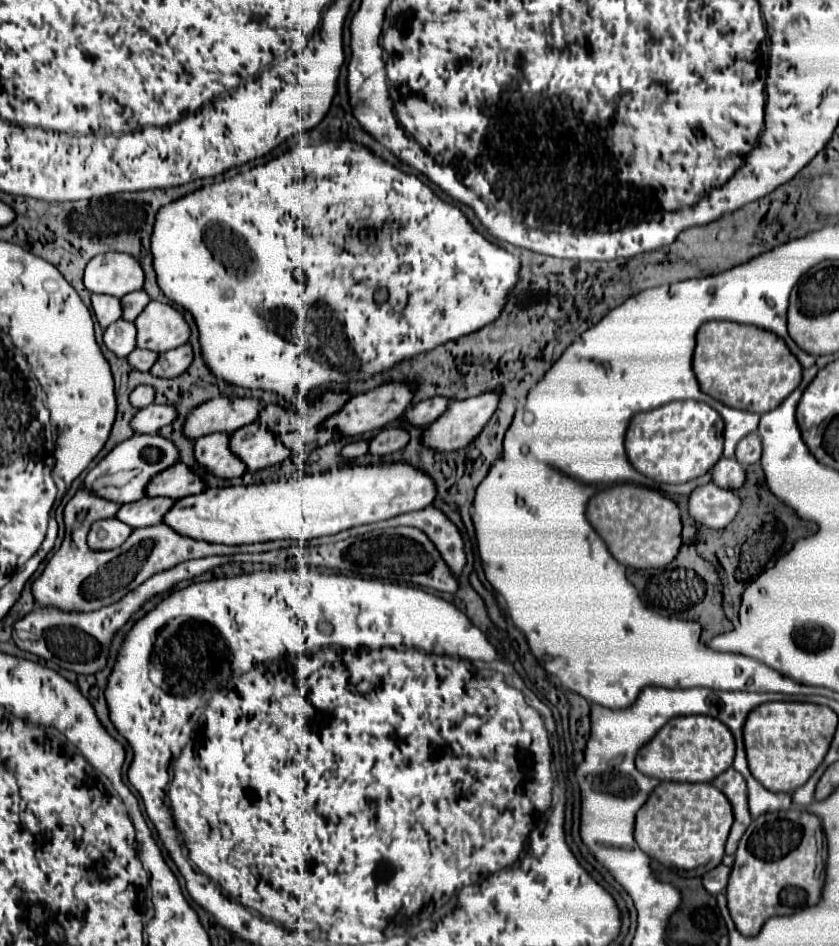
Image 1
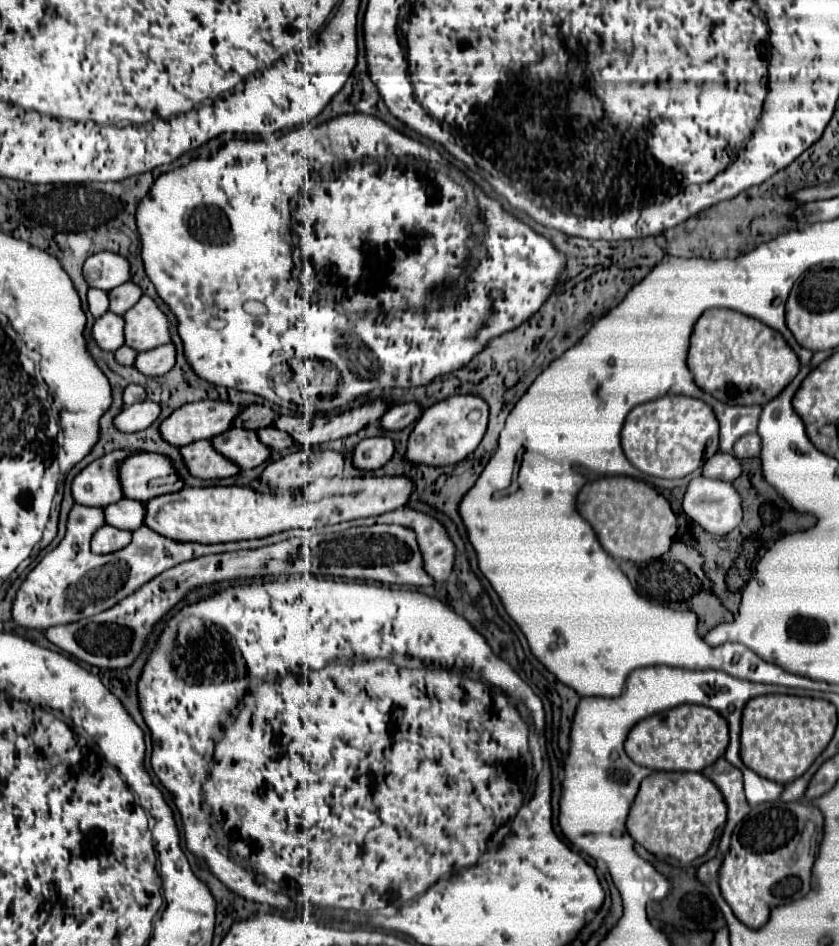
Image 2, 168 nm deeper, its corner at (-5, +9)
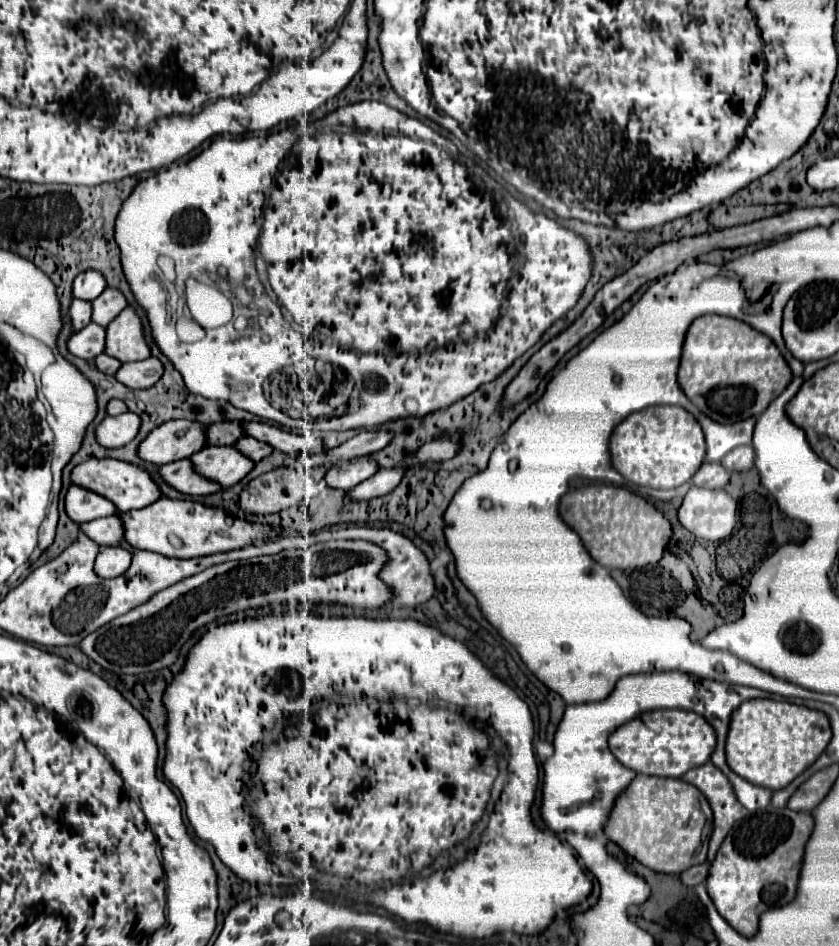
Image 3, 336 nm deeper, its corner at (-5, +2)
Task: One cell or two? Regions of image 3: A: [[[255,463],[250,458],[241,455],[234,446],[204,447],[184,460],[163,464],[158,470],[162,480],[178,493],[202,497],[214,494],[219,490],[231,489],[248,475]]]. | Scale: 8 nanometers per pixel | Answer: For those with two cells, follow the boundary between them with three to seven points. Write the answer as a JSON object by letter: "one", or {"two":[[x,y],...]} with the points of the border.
{"A":{"two":[[189,459],[190,465],[197,473],[215,482],[221,488]]}}

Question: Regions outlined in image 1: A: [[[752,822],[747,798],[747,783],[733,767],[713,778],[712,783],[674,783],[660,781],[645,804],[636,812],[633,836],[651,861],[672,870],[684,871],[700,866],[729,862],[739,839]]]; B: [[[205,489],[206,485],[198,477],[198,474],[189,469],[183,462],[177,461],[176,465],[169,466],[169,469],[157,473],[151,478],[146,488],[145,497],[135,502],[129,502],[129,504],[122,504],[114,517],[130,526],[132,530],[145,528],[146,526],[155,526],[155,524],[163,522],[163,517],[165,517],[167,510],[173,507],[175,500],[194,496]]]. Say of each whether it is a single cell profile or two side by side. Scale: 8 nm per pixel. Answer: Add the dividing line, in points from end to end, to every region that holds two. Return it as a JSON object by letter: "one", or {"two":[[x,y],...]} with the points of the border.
{"A":{"two":[[712,782],[726,797],[733,815],[732,824],[724,843],[724,855]]},"B":{"two":[[145,497],[163,496],[171,497],[174,500]]}}

